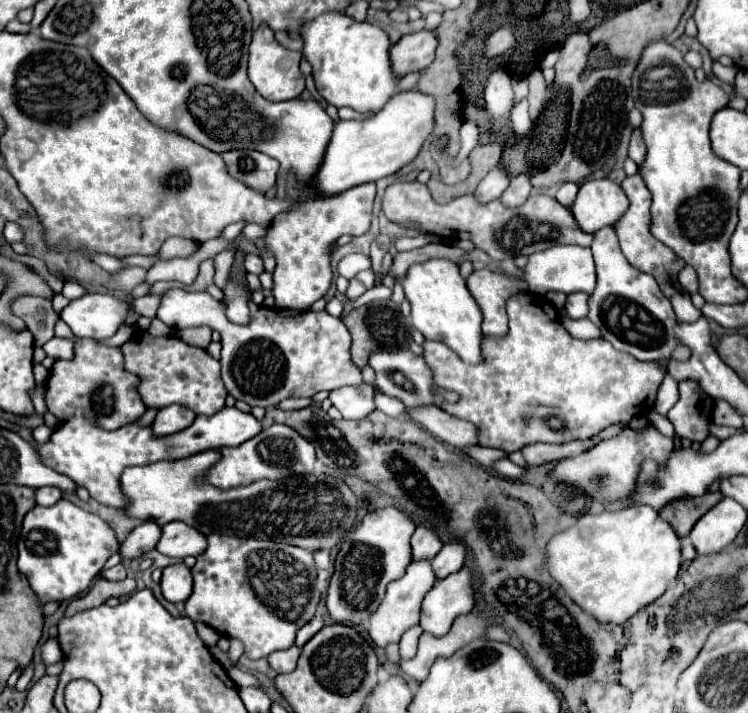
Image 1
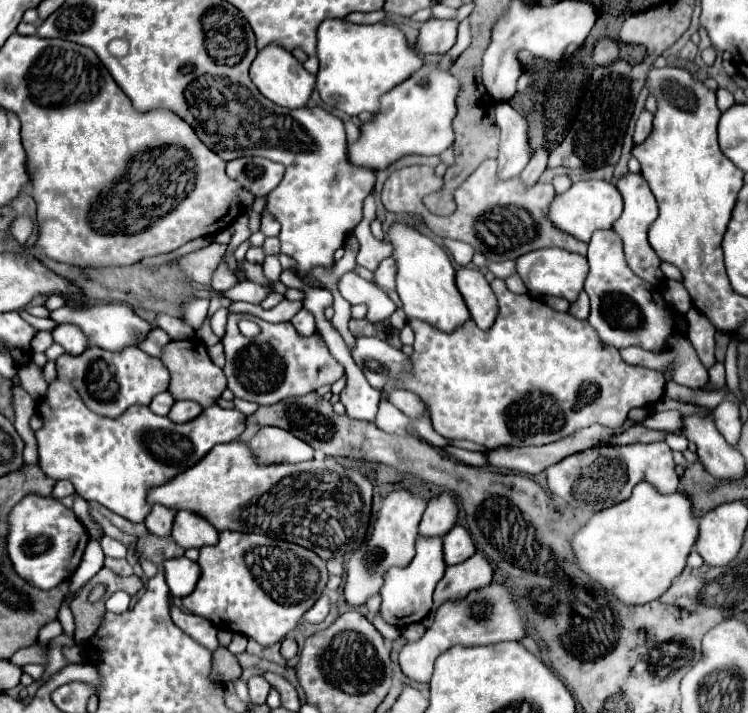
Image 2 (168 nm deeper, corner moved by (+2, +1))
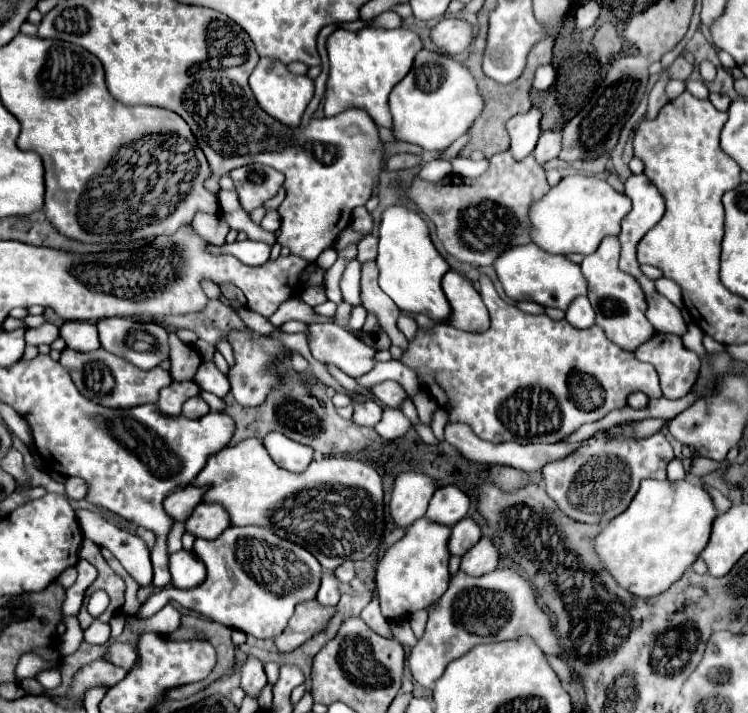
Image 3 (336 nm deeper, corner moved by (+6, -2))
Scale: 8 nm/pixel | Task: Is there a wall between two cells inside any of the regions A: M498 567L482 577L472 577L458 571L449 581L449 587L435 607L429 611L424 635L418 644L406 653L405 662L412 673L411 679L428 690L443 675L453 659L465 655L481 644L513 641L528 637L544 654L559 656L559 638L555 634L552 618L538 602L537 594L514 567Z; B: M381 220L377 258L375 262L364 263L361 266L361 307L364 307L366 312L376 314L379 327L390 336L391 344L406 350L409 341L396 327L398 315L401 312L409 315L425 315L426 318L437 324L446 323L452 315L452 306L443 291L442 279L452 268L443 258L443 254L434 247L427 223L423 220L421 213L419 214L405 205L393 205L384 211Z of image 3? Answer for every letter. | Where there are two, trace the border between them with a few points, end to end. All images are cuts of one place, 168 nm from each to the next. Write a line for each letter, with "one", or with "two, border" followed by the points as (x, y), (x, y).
A: one
B: two, border (376, 262), (379, 269), (379, 287), (401, 311)

